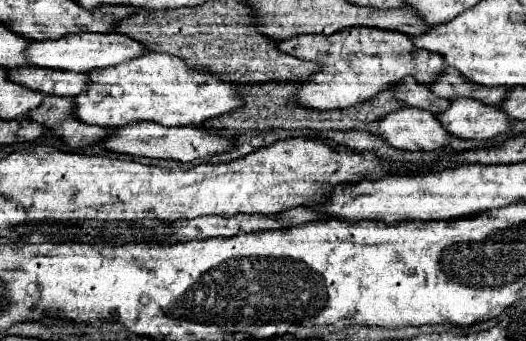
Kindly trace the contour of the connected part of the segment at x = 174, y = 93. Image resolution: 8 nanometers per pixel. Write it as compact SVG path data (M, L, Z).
M147 52L143 58L133 58L131 62L121 62L119 66L107 66L89 72L89 86L73 100L73 116L85 124L117 128L133 122L157 122L163 126L199 126L209 118L221 116L229 110L243 106L243 100L237 96L237 86L229 82L221 82L217 76L187 68L181 58L171 54Z

